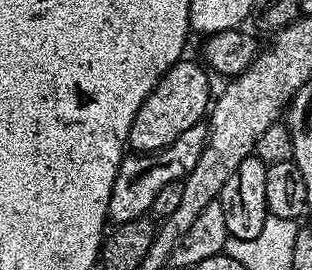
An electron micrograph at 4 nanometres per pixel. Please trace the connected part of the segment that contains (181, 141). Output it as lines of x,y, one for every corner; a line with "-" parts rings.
199,123
188,127
188,131
184,131
184,135
180,135
168,147
158,149
154,153
131,152
123,156
120,167
116,171
116,183
112,183
112,191
108,199
109,220
121,223
147,216
160,187
173,181
182,181
192,171
192,167
200,163
200,155
206,146
207,136
207,126

